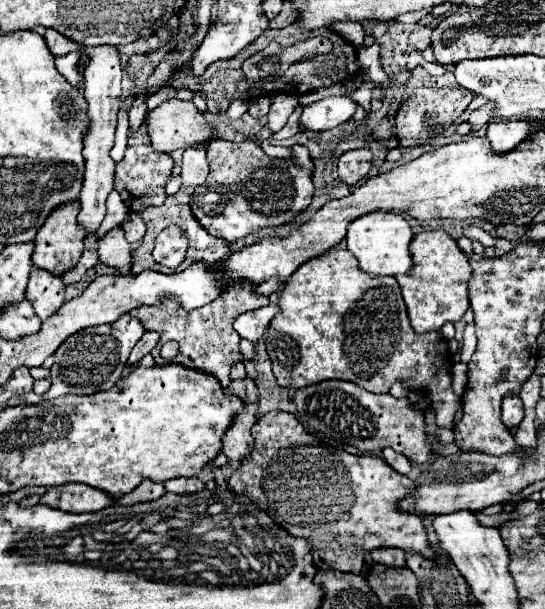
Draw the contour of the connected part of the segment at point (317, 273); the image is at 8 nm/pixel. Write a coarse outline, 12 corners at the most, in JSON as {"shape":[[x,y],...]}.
{"shape":[[338,246],[280,292],[280,386],[396,380],[452,428],[450,352],[416,334],[400,286]]}

